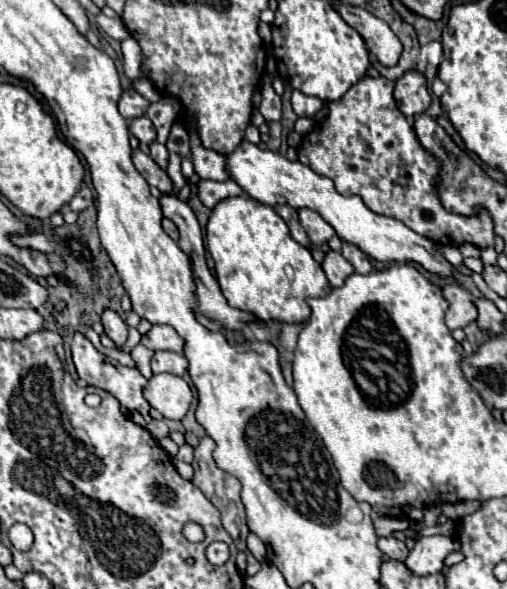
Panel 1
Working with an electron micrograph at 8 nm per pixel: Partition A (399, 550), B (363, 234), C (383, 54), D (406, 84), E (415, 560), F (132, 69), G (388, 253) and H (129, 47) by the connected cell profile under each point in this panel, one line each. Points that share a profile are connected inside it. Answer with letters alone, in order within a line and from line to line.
A
B G
C
D
E
F H

